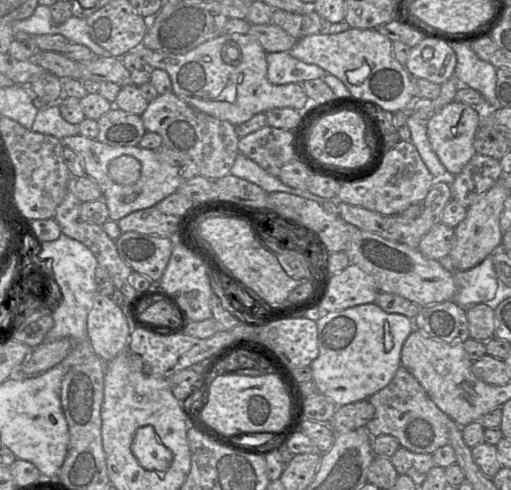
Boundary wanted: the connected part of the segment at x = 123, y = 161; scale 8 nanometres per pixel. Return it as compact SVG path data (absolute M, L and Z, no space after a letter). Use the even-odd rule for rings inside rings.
M80 134L60 140L82 160L85 175L93 179L108 208L109 220L119 221L131 212L155 206L177 191L184 179L155 150L136 146L113 147Z

